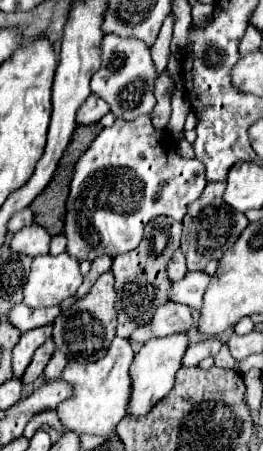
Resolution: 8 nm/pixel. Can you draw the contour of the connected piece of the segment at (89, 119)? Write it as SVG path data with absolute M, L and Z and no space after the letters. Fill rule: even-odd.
M90 94L86 98L86 102L80 106L80 110L76 112L76 122L78 124L94 124L94 122L98 122L108 112L110 112L108 104L104 100L100 100L98 96Z

